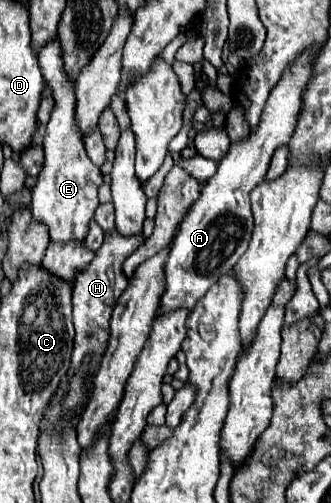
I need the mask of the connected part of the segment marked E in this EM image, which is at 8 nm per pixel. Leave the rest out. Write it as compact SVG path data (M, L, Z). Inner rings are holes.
M58 38L48 40L38 52L40 68L44 82L52 92L54 108L50 112L50 122L44 134L44 168L38 176L36 186L32 188L30 210L38 222L44 222L50 228L50 238L56 242L84 240L88 234L88 222L98 208L98 188L102 184L102 174L98 166L90 162L84 150L82 132L76 124L76 98L74 98L74 80L64 70L62 44Z

